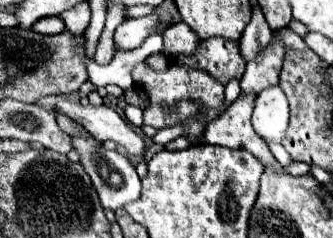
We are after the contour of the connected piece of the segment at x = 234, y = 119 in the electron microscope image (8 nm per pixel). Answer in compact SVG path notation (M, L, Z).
M241 94L219 118L209 122L209 144L225 148L249 150L265 168L285 174L285 168L275 160L269 146L259 140L251 126L255 96Z

